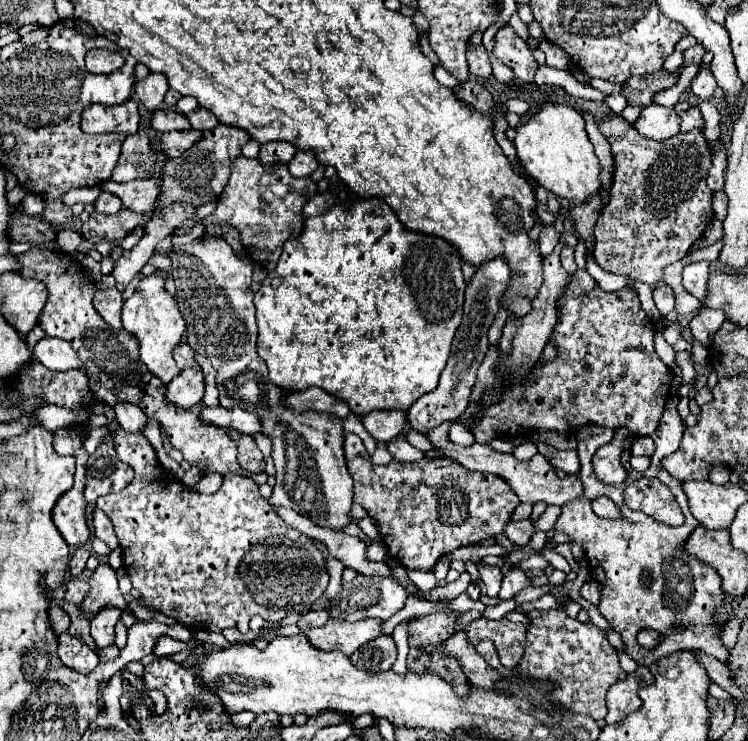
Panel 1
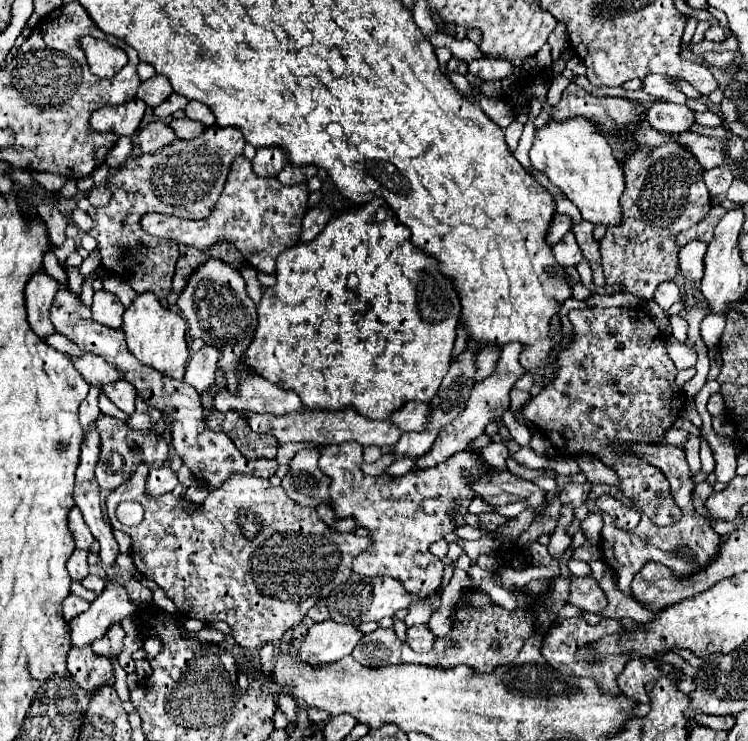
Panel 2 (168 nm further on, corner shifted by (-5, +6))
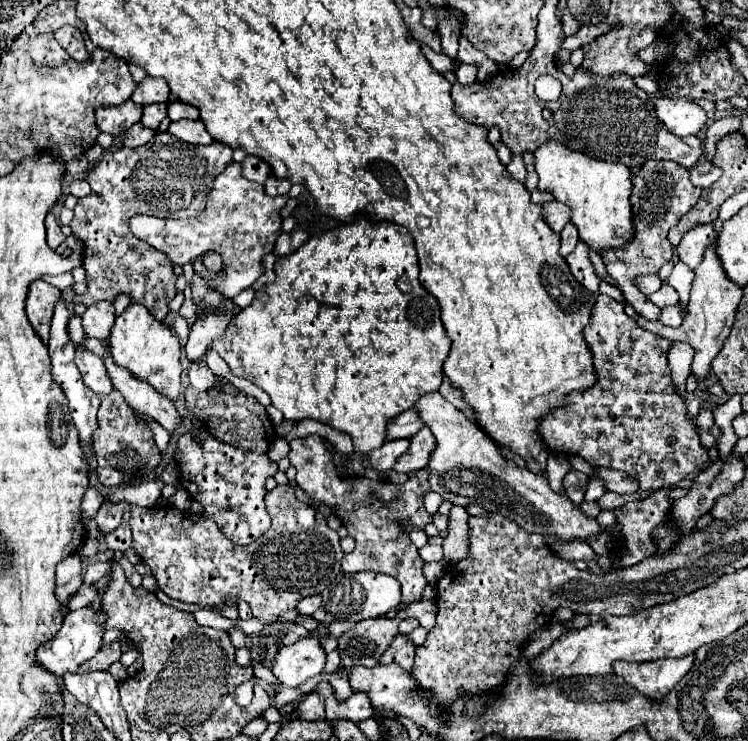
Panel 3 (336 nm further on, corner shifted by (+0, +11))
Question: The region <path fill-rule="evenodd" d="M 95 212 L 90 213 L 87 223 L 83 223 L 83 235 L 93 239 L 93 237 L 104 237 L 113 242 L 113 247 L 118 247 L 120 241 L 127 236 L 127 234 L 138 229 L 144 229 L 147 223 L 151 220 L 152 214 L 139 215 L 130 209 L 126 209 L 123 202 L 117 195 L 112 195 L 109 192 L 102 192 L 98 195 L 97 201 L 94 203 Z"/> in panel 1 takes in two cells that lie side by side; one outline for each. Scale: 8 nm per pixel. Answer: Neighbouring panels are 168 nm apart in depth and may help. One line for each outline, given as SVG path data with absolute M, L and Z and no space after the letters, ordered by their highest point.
M102 192L101 195L98 195L94 205L95 212L103 215L116 215L124 206L117 195L109 192Z
M123 206L116 215L90 213L89 220L83 223L81 229L85 237L104 237L113 242L113 247L116 248L128 233L144 229L151 218L152 214L139 215Z

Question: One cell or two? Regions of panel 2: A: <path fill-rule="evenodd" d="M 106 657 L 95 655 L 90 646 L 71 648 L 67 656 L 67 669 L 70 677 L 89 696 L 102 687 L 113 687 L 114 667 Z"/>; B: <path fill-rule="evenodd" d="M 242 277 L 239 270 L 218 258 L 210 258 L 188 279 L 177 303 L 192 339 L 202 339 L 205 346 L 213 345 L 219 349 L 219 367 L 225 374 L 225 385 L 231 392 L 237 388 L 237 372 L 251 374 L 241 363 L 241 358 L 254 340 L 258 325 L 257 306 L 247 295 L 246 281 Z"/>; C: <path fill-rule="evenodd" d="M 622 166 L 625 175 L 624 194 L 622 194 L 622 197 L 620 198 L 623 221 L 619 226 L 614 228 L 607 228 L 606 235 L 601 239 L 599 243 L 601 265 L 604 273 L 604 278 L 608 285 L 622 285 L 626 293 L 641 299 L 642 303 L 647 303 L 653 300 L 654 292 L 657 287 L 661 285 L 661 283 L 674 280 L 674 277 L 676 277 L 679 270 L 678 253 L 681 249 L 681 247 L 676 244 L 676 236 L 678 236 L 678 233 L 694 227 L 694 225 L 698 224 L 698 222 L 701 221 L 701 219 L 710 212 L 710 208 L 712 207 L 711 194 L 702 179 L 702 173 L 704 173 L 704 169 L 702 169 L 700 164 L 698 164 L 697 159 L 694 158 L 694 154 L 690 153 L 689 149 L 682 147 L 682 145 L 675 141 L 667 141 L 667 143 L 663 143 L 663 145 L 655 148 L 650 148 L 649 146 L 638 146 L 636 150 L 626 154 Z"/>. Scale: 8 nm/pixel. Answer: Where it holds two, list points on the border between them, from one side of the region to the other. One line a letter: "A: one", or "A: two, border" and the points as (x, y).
A: one
B: one
C: one

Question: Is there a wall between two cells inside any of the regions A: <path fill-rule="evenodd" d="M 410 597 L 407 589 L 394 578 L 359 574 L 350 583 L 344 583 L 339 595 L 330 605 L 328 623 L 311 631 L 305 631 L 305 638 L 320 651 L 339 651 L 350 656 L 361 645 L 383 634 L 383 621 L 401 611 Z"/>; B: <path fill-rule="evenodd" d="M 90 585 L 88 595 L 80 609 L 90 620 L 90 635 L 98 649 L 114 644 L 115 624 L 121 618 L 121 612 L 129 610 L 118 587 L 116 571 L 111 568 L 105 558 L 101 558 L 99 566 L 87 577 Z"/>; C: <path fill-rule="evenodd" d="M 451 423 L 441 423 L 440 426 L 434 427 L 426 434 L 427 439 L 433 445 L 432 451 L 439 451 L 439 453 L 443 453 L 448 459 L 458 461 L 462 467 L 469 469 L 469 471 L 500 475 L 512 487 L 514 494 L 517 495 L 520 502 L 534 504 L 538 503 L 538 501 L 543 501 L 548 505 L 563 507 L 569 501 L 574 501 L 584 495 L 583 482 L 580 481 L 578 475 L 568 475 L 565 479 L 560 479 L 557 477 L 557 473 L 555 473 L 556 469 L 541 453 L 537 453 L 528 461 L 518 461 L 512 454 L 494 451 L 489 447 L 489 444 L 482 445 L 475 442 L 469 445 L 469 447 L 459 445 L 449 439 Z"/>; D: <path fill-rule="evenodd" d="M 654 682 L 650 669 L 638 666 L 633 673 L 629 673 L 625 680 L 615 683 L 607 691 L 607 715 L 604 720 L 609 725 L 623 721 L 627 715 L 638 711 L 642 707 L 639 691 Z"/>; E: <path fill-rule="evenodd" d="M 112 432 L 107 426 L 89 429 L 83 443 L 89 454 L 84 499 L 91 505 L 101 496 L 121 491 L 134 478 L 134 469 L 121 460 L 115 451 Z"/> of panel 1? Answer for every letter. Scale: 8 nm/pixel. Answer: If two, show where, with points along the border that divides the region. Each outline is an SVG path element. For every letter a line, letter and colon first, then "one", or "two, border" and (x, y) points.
A: two, border (330, 618), (354, 621), (361, 618), (378, 617), (383, 620)
B: two, border (122, 611), (116, 606), (106, 605), (89, 619)
C: one
D: one
E: two, border (111, 436), (109, 435), (105, 438), (89, 454)

